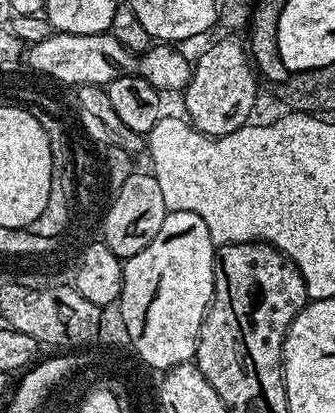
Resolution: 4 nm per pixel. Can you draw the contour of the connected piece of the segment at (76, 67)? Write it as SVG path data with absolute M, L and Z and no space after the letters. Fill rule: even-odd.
M54 32L48 38L44 38L40 42L29 45L24 52L24 60L26 56L26 64L31 68L31 73L38 73L41 69L53 72L55 76L60 76L64 80L71 80L76 86L83 84L97 84L105 86L115 80L117 76L133 73L136 69L137 75L142 76L152 87L158 91L176 91L181 93L185 89L186 84L190 80L192 71L192 61L178 52L177 47L171 46L166 42L158 42L149 47L146 52L137 56L135 53L129 52L111 36L110 32L101 32L100 34L68 34L67 32Z

